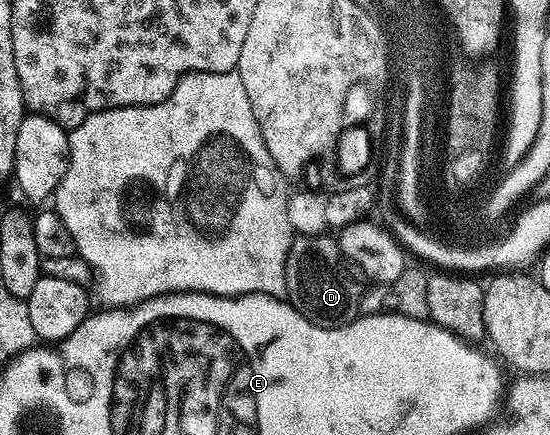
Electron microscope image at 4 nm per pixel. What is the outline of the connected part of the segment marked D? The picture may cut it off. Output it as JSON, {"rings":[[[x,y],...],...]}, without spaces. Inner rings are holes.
{"rings":[[[298,235],[294,239],[285,263],[285,296],[307,322],[320,328],[347,327],[362,315],[361,296],[365,290],[360,270],[342,254],[334,237]]]}

